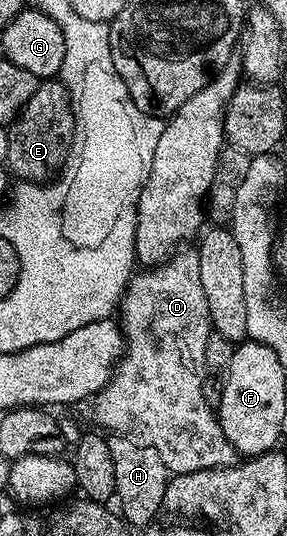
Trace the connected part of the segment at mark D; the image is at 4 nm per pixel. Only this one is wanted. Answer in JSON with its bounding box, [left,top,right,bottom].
[92,249,240,475]

